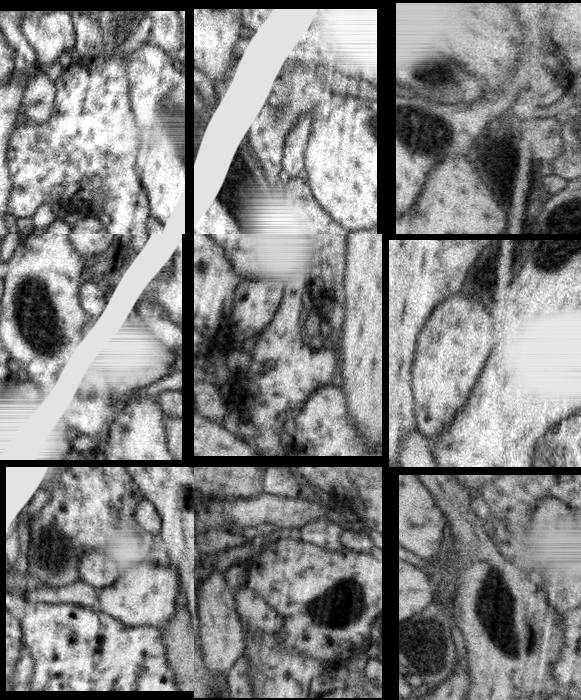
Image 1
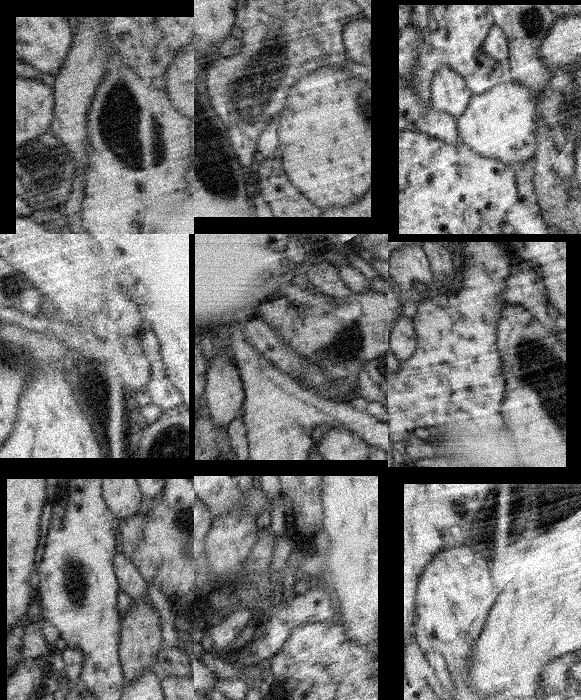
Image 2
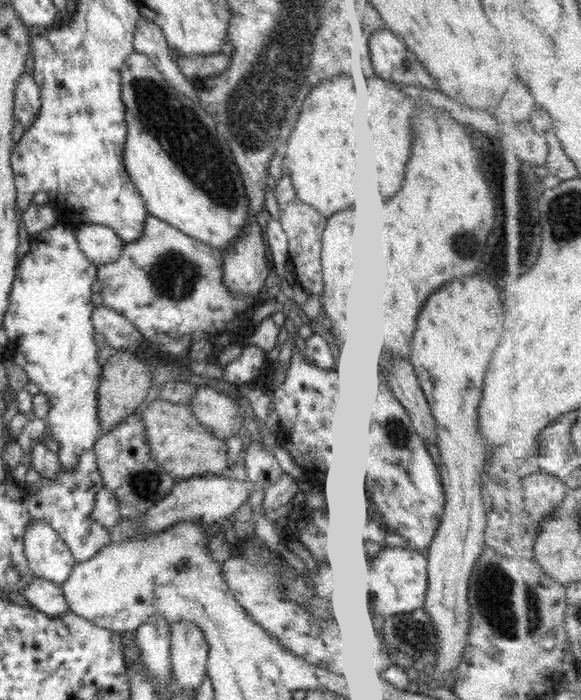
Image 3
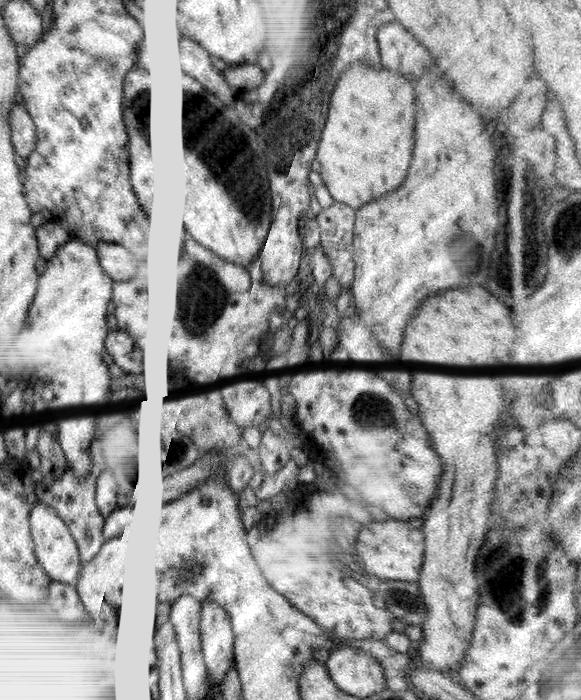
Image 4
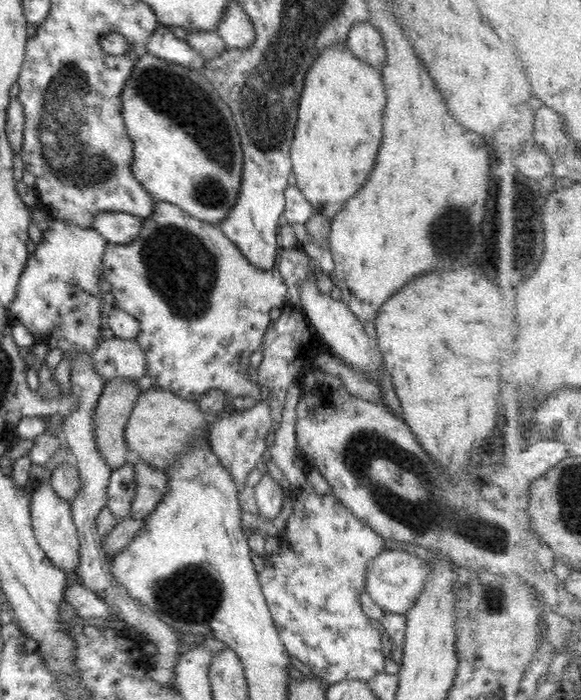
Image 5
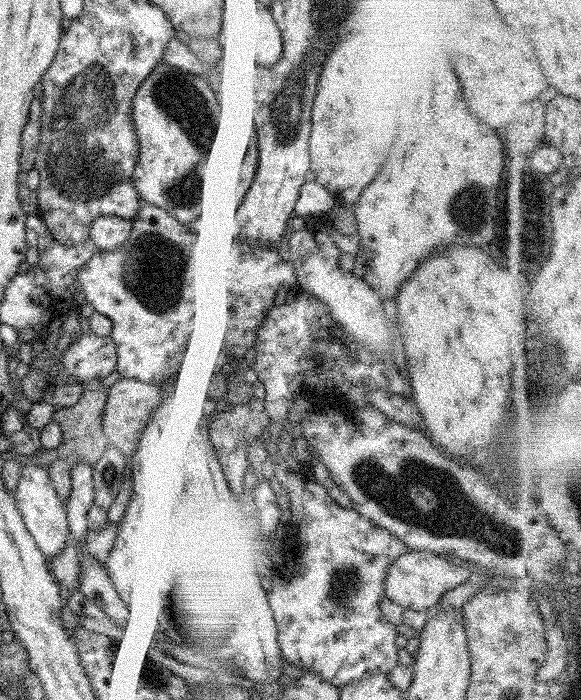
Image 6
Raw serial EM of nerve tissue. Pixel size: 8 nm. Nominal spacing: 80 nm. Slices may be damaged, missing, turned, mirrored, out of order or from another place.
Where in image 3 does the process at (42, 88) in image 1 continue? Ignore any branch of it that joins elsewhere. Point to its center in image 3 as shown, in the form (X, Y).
(26, 101)

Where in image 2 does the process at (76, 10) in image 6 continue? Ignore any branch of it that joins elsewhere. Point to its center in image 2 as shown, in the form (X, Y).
(408, 266)

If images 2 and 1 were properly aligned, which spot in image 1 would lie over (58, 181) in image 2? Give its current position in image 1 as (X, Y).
(435, 661)

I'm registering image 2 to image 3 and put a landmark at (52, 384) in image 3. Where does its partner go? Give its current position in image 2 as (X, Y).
(80, 639)

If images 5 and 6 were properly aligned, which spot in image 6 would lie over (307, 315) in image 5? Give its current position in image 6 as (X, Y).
(319, 306)

